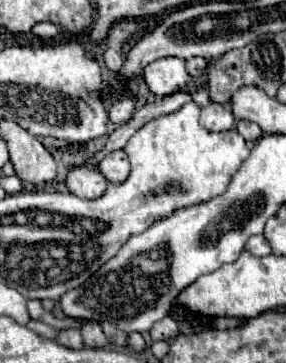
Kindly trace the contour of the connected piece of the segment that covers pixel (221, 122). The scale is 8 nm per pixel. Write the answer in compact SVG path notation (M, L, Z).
M211 102L207 108L201 110L201 126L207 128L209 132L231 130L233 124L235 124L235 118L225 104Z

